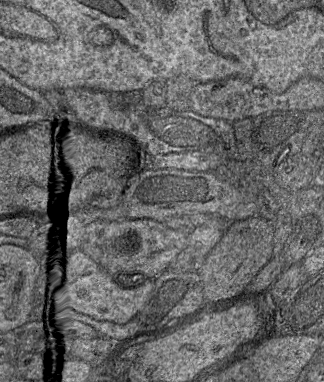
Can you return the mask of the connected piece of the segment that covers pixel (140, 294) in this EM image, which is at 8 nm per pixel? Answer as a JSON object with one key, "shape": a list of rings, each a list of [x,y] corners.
{"shape":[[[80,249],[71,251],[71,255],[55,281],[54,290],[62,297],[68,310],[99,321],[125,324],[137,317],[151,298],[154,279],[145,279],[143,283],[131,282],[122,277],[123,285],[99,266],[89,255]]]}

